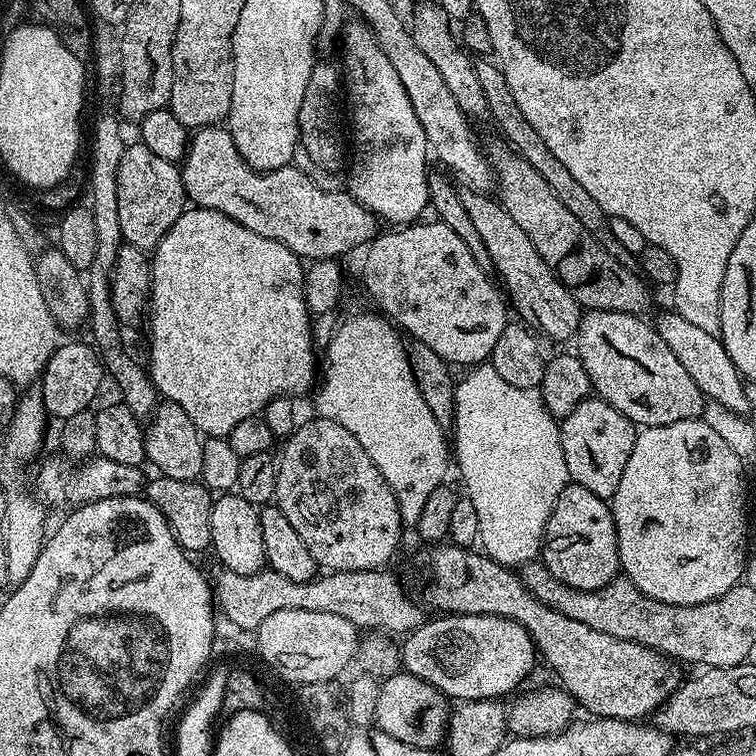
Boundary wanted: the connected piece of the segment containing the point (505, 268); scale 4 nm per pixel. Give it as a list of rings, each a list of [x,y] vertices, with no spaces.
[[[464,190],[461,191],[460,197],[462,206],[466,206],[479,236],[482,237],[482,243],[486,245],[486,254],[490,254],[490,262],[498,280],[500,275],[499,283],[506,293],[511,311],[515,315],[517,312],[521,316],[517,317],[541,337],[549,336],[552,340],[571,341],[580,325],[580,303],[572,296],[572,291],[556,278],[550,266],[546,266],[542,254],[534,250],[534,242],[526,238],[522,226],[518,226],[518,222],[514,222],[514,218],[506,214],[499,199],[491,195]]]

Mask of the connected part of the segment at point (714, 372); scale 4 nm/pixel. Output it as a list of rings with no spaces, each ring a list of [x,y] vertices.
[[[679,311],[664,312],[657,320],[654,320],[656,333],[670,346],[674,358],[694,378],[698,390],[711,403],[721,404],[737,414],[744,414],[749,411],[748,391],[746,381],[740,371],[730,362],[730,354],[726,354],[726,346],[720,341],[719,336],[706,334],[699,326],[693,326],[690,318],[682,318]]]

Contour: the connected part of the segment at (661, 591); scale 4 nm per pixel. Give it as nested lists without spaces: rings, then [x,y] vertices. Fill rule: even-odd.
[[[707,419],[683,420],[682,422],[670,422],[666,426],[654,426],[653,428],[641,427],[636,433],[634,450],[630,450],[630,462],[626,462],[626,470],[622,470],[622,482],[618,482],[618,490],[612,495],[610,507],[616,537],[618,538],[618,550],[620,551],[620,567],[623,575],[642,590],[650,598],[658,602],[666,602],[674,606],[694,606],[702,602],[710,602],[714,598],[722,598],[733,586],[744,579],[744,569],[750,559],[748,553],[748,492],[744,489],[744,464],[745,461],[717,432],[709,426]]]

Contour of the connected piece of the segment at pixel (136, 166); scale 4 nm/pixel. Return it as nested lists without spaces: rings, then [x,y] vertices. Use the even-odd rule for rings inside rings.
[[[139,142],[129,143],[122,154],[121,164],[117,170],[117,200],[118,200],[118,221],[121,227],[123,243],[132,244],[135,248],[154,250],[158,242],[178,222],[186,207],[186,193],[184,191],[184,178],[181,169],[177,165],[166,162],[166,158],[158,158],[151,150]]]

